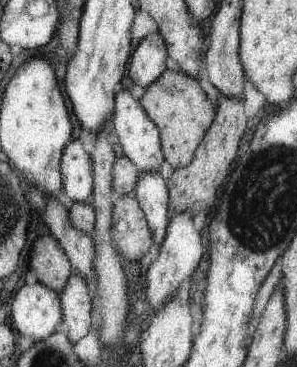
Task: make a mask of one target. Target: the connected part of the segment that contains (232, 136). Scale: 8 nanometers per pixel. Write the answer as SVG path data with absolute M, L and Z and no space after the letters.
M220 93L216 118L209 131L206 132L205 138L198 145L192 162L183 169L174 169L172 176L167 179L170 216L184 212L184 214L194 217L200 210L206 210L205 214L209 215L208 210L212 210L216 206L218 192L224 186L226 176L232 174L232 162L238 156L240 140L244 138L244 132L248 128L248 118L244 114L242 101L236 100L236 98L226 98Z

